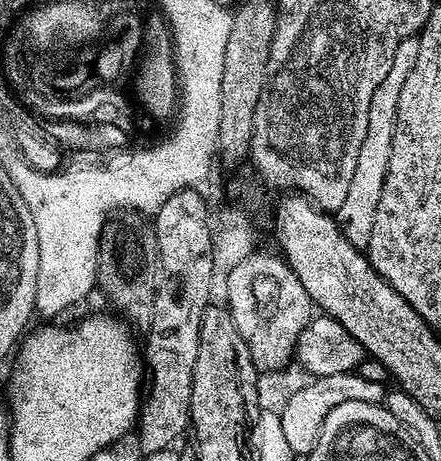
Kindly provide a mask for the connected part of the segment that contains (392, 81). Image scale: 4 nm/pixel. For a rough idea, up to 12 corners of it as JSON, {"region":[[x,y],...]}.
{"region":[[415,38],[370,97],[368,137],[358,149],[346,201],[334,212],[350,245],[367,248],[390,165],[392,120]]}

